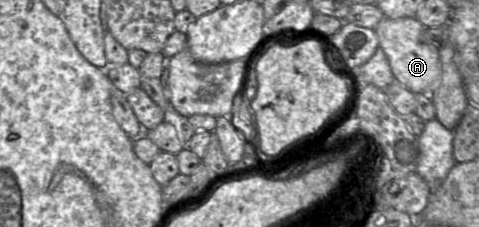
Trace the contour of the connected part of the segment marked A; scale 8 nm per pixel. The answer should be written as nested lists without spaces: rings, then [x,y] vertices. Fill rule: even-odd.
[[[384,17],[374,29],[395,80],[416,94],[432,93],[441,77],[439,49],[422,41],[424,29],[416,17]]]

